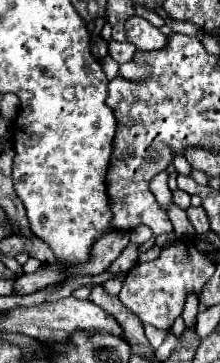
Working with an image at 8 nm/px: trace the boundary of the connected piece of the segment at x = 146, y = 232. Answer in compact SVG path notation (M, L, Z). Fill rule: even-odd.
M139 226L139 228L135 228L135 230L131 232L131 242L137 244L137 246L141 246L143 242L149 242L151 236L153 236L153 232L151 232L147 226Z

